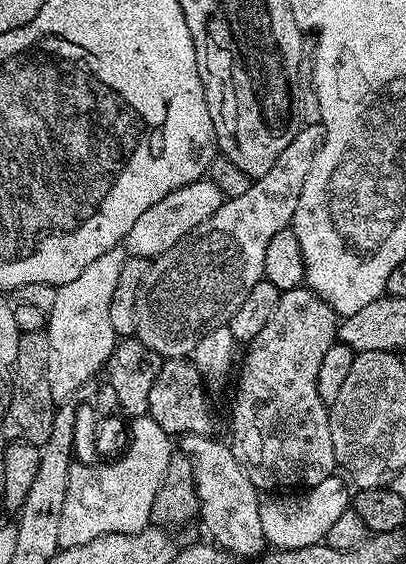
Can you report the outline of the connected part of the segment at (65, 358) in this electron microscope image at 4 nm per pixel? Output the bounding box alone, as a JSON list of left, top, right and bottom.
[47,248,127,403]

